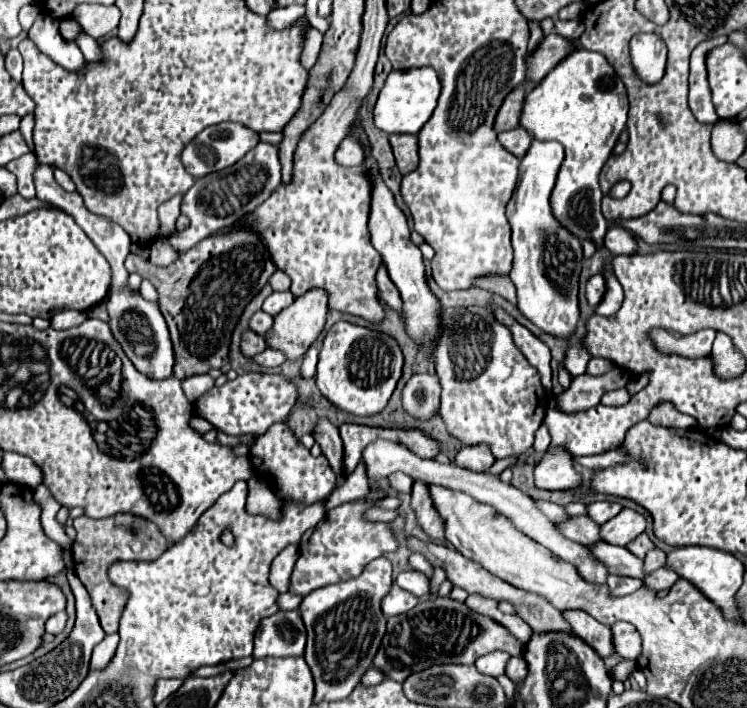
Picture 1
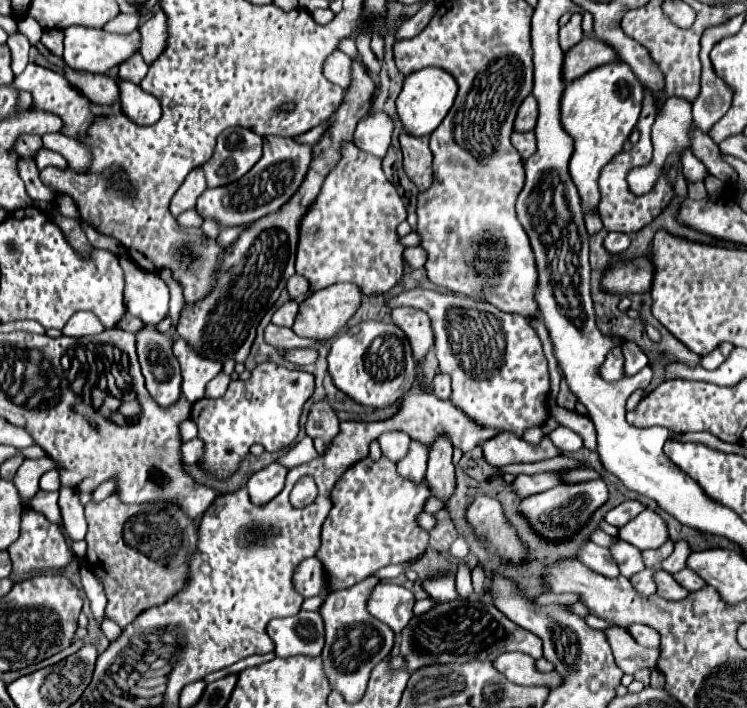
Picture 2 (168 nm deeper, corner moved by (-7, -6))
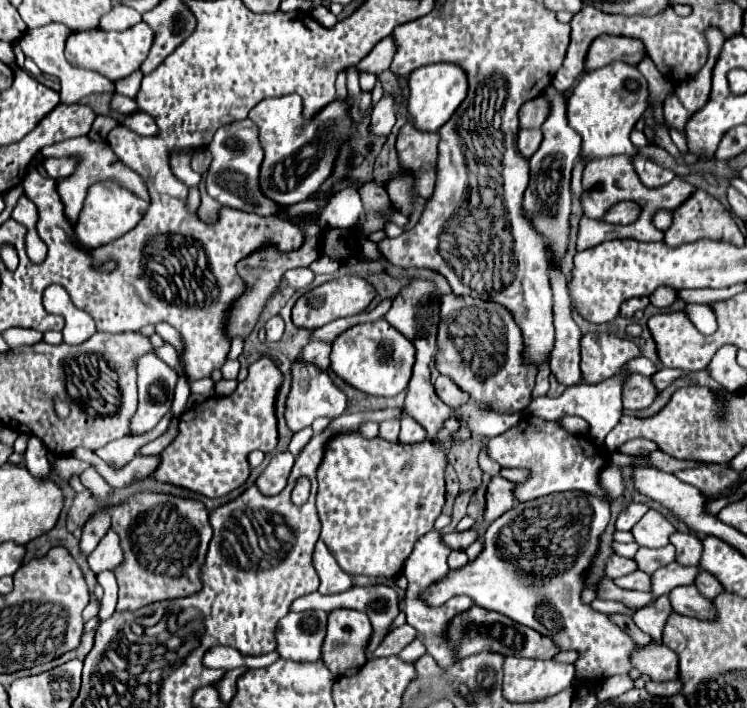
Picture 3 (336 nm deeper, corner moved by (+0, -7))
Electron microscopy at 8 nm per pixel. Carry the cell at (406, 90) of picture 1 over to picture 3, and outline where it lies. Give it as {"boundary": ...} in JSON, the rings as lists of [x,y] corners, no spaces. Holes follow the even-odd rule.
{"boundary":[[[432,63],[416,69],[408,81],[410,97],[408,97],[408,113],[414,125],[422,131],[438,131],[458,109],[458,105],[468,95],[468,77],[460,65],[452,63]]]}

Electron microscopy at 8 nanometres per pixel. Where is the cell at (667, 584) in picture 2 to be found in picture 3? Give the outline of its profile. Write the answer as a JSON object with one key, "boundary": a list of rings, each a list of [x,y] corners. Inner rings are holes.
{"boundary":[[[694,585],[672,589],[670,595],[672,595],[672,607],[680,615],[688,615],[700,621],[714,621],[718,617],[714,603],[706,599]]]}

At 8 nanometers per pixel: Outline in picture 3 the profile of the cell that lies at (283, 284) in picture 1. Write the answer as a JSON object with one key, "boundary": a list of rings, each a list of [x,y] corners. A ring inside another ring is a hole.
{"boundary":[[[298,267],[298,269],[290,269],[290,271],[286,271],[286,275],[284,275],[284,281],[290,285],[290,287],[294,287],[294,289],[304,289],[304,287],[308,287],[312,281],[314,281],[314,271],[312,269],[308,269],[308,267]]]}

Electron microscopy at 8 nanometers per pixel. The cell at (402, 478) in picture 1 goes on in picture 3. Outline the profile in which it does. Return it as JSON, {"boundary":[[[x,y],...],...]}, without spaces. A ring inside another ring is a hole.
{"boundary":[[[404,415],[402,417],[402,431],[400,431],[400,441],[404,441],[404,443],[416,443],[416,441],[424,441],[424,437],[426,437],[426,431],[424,431],[424,427],[418,423],[418,421],[414,421],[412,417],[408,417],[408,415]]]}

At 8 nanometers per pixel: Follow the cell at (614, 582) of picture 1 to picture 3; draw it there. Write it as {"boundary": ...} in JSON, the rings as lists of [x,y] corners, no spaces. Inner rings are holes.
{"boundary":[[[670,563],[664,569],[658,569],[652,575],[652,595],[660,597],[664,593],[670,593],[674,587],[680,585],[692,585],[696,575],[702,571],[700,565],[680,565],[680,563]]]}

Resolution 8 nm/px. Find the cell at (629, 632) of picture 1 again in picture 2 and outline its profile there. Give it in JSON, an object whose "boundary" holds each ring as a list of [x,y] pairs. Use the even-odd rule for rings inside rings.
{"boundary":[[[633,624],[633,626],[629,628],[629,632],[631,632],[631,636],[635,638],[635,642],[641,644],[643,648],[657,648],[657,646],[659,646],[659,634],[657,634],[653,628],[649,628],[649,626]]]}

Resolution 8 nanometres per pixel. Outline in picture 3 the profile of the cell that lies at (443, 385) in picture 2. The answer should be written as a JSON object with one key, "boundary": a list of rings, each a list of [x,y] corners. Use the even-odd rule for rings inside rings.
{"boundary":[[[444,375],[436,379],[434,389],[436,389],[436,395],[442,399],[442,403],[446,403],[450,409],[458,409],[470,401],[470,395],[464,393],[450,377],[444,377]]]}

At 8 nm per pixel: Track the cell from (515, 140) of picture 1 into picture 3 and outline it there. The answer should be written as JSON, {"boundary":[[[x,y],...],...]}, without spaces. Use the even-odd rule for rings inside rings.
{"boundary":[[[520,129],[518,133],[518,149],[524,157],[532,157],[542,143],[542,131],[540,129]]]}

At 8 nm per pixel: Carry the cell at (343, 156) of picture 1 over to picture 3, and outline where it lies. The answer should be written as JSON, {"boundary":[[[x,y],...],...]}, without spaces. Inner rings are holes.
{"boundary":[[[384,95],[380,99],[380,103],[372,111],[370,131],[374,135],[384,135],[386,137],[390,133],[392,125],[394,125],[394,97],[392,95]]]}

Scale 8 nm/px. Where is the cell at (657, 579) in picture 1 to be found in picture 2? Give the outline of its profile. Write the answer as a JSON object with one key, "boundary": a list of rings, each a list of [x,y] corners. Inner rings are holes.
{"boundary":[[[683,568],[681,572],[673,574],[673,578],[675,578],[675,580],[677,580],[685,590],[689,590],[689,592],[699,590],[699,588],[703,588],[703,586],[705,586],[705,582],[703,582],[695,572],[691,572],[689,568]]]}

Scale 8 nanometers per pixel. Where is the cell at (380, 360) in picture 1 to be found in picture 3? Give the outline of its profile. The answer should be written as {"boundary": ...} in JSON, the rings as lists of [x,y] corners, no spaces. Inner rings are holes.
{"boundary":[[[378,319],[374,323],[354,325],[334,339],[330,353],[330,369],[346,383],[368,395],[394,397],[408,387],[408,381],[412,377],[414,355],[416,349],[412,341],[406,339],[400,331],[396,331],[386,319]]]}

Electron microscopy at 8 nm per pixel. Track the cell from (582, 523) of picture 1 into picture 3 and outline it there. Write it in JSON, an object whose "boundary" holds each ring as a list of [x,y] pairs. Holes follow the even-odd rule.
{"boundary":[[[630,573],[630,575],[624,575],[620,579],[614,579],[614,583],[622,589],[634,589],[634,591],[646,591],[650,593],[652,591],[652,583],[650,583],[650,577],[646,573]]]}

